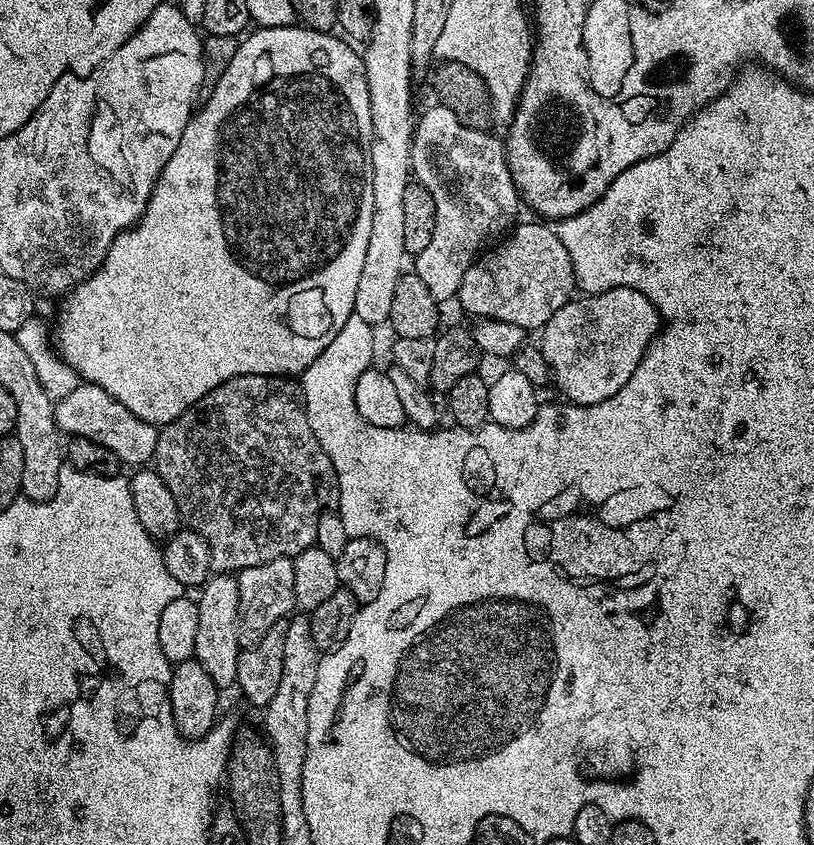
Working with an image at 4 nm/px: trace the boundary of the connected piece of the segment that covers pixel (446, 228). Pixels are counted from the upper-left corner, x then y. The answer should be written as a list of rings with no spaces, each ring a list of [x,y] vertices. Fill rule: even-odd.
[[[439,102],[433,105],[433,108],[426,109],[421,116],[419,113],[412,129],[412,176],[415,183],[430,190],[436,215],[434,235],[426,245],[426,250],[415,256],[414,271],[418,278],[422,278],[422,282],[426,282],[426,290],[434,294],[436,301],[444,302],[459,293],[462,278],[472,261],[517,223],[516,215],[522,209],[522,201],[508,172],[503,139],[499,135],[491,136],[484,128],[471,128],[458,122],[454,110]]]

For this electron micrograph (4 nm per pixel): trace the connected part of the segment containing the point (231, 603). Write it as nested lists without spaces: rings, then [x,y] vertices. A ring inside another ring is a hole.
[[[212,574],[202,585],[196,600],[198,606],[198,635],[194,638],[195,660],[216,683],[217,689],[232,688],[238,674],[240,643],[240,611],[238,610],[238,582],[232,574]]]

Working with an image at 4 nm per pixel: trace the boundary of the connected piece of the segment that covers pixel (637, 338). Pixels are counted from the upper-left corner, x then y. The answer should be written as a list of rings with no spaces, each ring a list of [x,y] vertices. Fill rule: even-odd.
[[[615,288],[592,294],[592,304],[584,308],[584,320],[592,320],[592,356],[600,360],[600,396],[610,398],[630,382],[630,374],[642,362],[642,354],[662,327],[660,312],[633,288]]]

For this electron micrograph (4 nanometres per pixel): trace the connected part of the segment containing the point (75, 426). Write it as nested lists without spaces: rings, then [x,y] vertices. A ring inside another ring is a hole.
[[[87,382],[77,383],[76,388],[66,398],[55,401],[54,409],[56,424],[65,437],[77,436],[90,442],[98,442],[98,446],[106,446],[106,450],[114,453],[120,459],[121,465],[144,466],[147,465],[144,464],[147,460],[149,463],[156,455],[160,437],[157,425],[130,414],[130,410],[126,410],[122,402],[106,394],[102,386]]]

